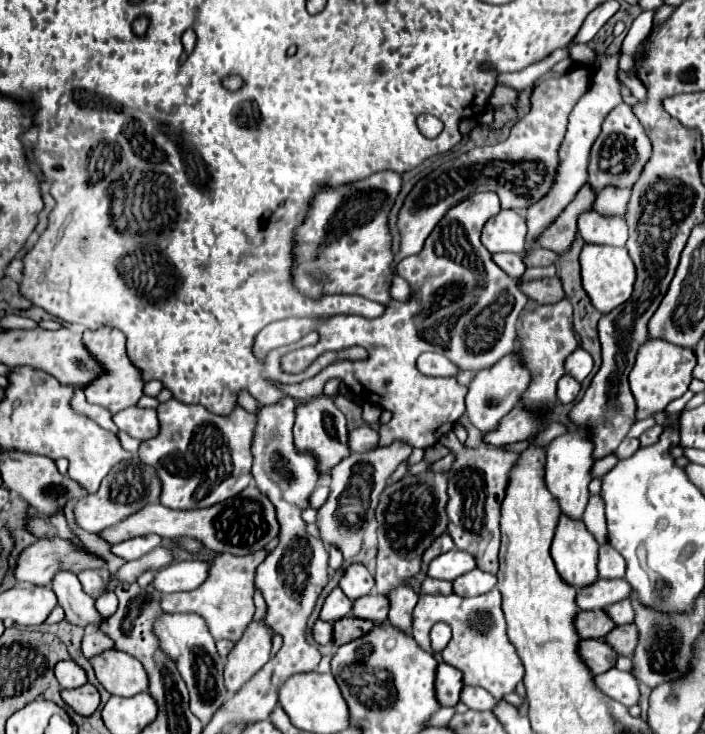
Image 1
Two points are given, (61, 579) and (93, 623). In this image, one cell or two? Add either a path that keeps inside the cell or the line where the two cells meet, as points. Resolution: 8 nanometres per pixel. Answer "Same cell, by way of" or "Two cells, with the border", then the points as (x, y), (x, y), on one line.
Same cell, by way of (73, 588)

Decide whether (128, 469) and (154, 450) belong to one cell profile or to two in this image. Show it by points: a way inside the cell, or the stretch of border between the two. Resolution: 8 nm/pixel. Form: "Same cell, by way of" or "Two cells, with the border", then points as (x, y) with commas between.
Two cells, with the border (138, 455), (138, 457), (140, 457), (142, 461), (145, 461), (145, 464), (153, 465), (157, 469), (158, 475), (160, 476), (162, 482), (160, 503)

